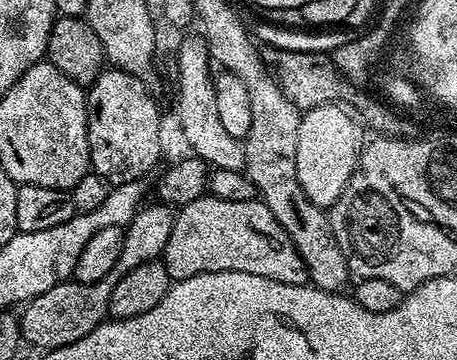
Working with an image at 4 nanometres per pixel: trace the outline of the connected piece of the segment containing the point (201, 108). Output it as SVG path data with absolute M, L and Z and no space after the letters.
M202 37L187 38L177 50L177 114L179 126L189 150L210 167L225 171L244 171L244 145L230 136L218 119L213 62Z

